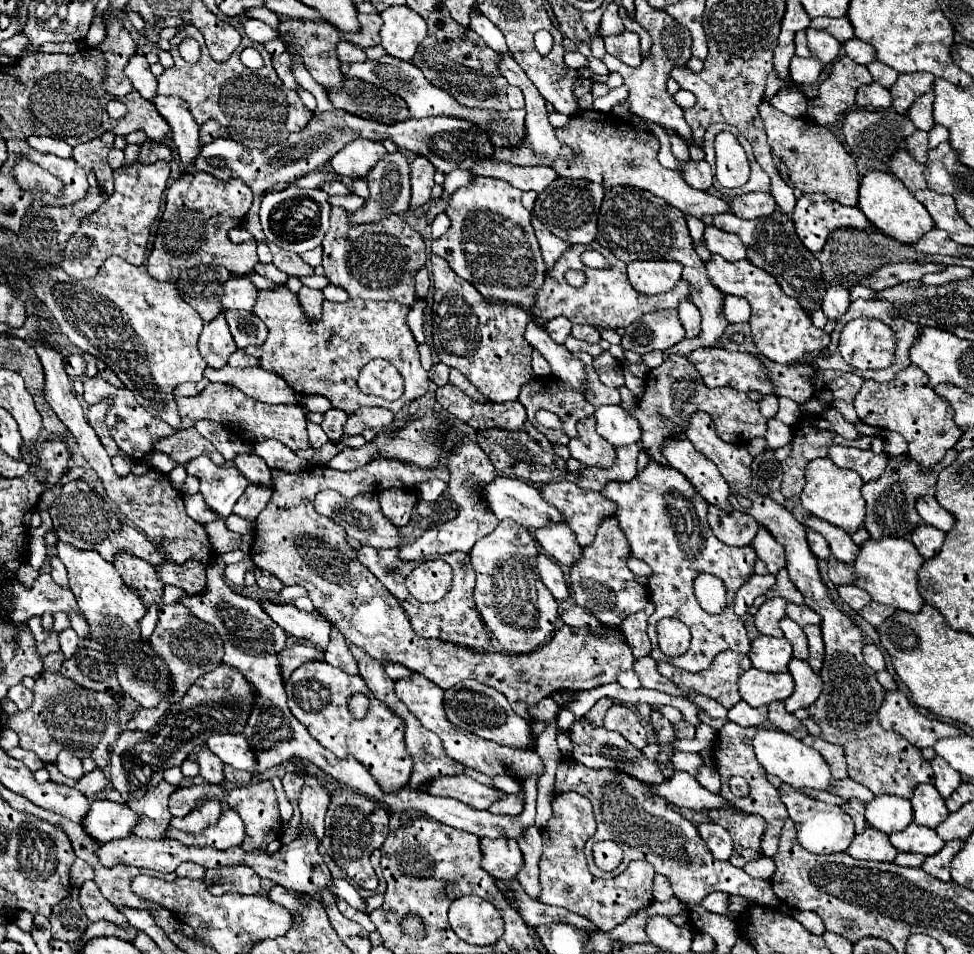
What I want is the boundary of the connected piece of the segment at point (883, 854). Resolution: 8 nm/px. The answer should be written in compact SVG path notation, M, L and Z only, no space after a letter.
M866 828L862 834L858 834L846 852L858 860L878 860L878 862L894 862L898 854L898 850L890 844L888 836L878 832L876 828Z

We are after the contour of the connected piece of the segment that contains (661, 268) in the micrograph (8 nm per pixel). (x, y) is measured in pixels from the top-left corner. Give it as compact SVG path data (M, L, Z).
M650 260L650 262L630 262L628 280L632 288L640 294L662 294L676 286L682 276L682 264Z

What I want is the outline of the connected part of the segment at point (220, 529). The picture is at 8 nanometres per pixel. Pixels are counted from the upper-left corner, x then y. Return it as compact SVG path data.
M214 520L210 524L204 524L204 530L208 532L210 544L212 544L216 554L224 554L224 552L230 552L230 550L238 548L238 538L240 536L234 534L234 532L226 532L224 530L224 520Z

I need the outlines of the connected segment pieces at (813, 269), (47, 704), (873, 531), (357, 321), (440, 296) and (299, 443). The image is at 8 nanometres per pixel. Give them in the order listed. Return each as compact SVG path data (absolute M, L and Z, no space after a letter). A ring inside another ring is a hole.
M776 208L770 216L756 218L756 220L742 220L742 218L736 218L734 214L726 212L726 214L720 214L714 218L714 226L728 230L728 232L736 232L748 250L748 260L754 266L766 270L770 276L774 276L778 280L780 288L788 296L794 296L808 314L816 312L822 306L822 298L826 294L826 284L822 280L820 262L800 242L800 238L794 232L792 218L788 214L784 214L780 208Z
M44 670L34 684L34 704L26 712L8 716L6 728L14 730L20 738L20 746L38 754L44 764L56 762L60 750L68 750L78 758L92 758L98 768L106 768L110 762L110 746L120 734L118 706L110 694L94 692L70 682L60 672Z
M952 448L946 452L946 456L942 458L942 462L938 462L938 466L934 466L934 470L930 470L928 474L924 474L918 466L918 462L914 462L912 458L908 458L906 454L902 456L892 456L888 460L886 472L882 474L882 478L874 480L874 482L866 482L862 486L862 498L866 500L866 518L864 518L864 528L870 532L872 538L882 538L882 536L896 536L896 538L906 538L910 540L912 530L920 524L920 516L914 508L916 500L920 496L934 496L936 492L936 478L938 474L950 466L954 462L954 456L958 456L958 452L954 452Z
M286 286L274 290L258 290L254 313L268 326L268 338L262 346L244 348L246 354L258 358L260 366L278 374L298 394L320 394L332 402L332 408L352 414L360 406L384 406L390 412L400 412L406 402L412 402L426 394L430 378L420 366L418 344L406 324L410 306L398 302L374 302L374 300L348 300L348 302L324 302L322 320L306 324L306 316L298 306L296 294ZM370 358L384 358L398 368L404 378L406 392L400 400L388 402L382 398L366 396L358 390L356 380L360 370Z
M432 256L430 264L434 282L432 332L440 362L458 368L488 400L518 400L520 388L534 378L530 364L534 350L524 340L530 314L516 304L486 300L470 282L456 276L440 256Z
M208 384L198 396L192 398L176 398L180 418L182 418L182 428L192 428L194 420L212 420L224 424L232 434L236 434L240 440L246 440L250 444L262 442L262 440L278 440L290 450L300 450L300 448L310 448L308 442L308 432L306 432L306 416L300 404L280 404L280 406L270 406L256 402L242 394L240 390L226 386L226 384Z

